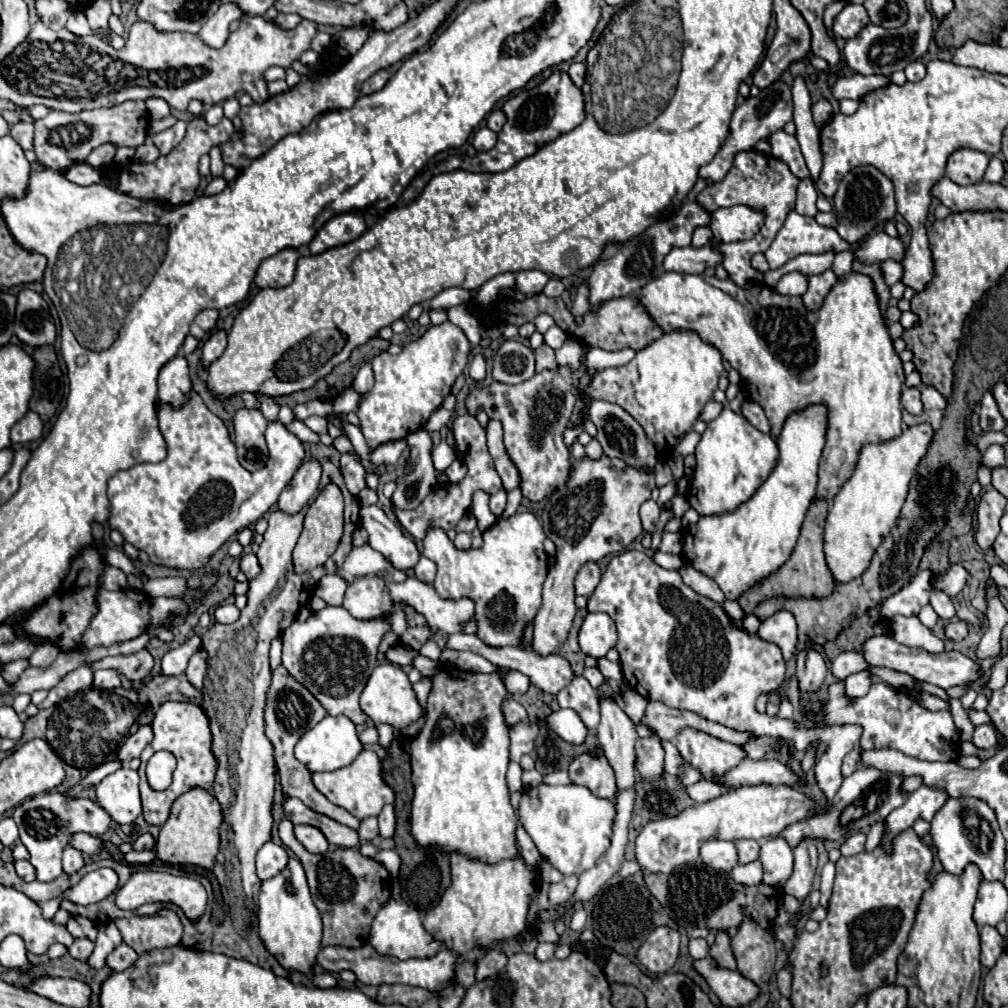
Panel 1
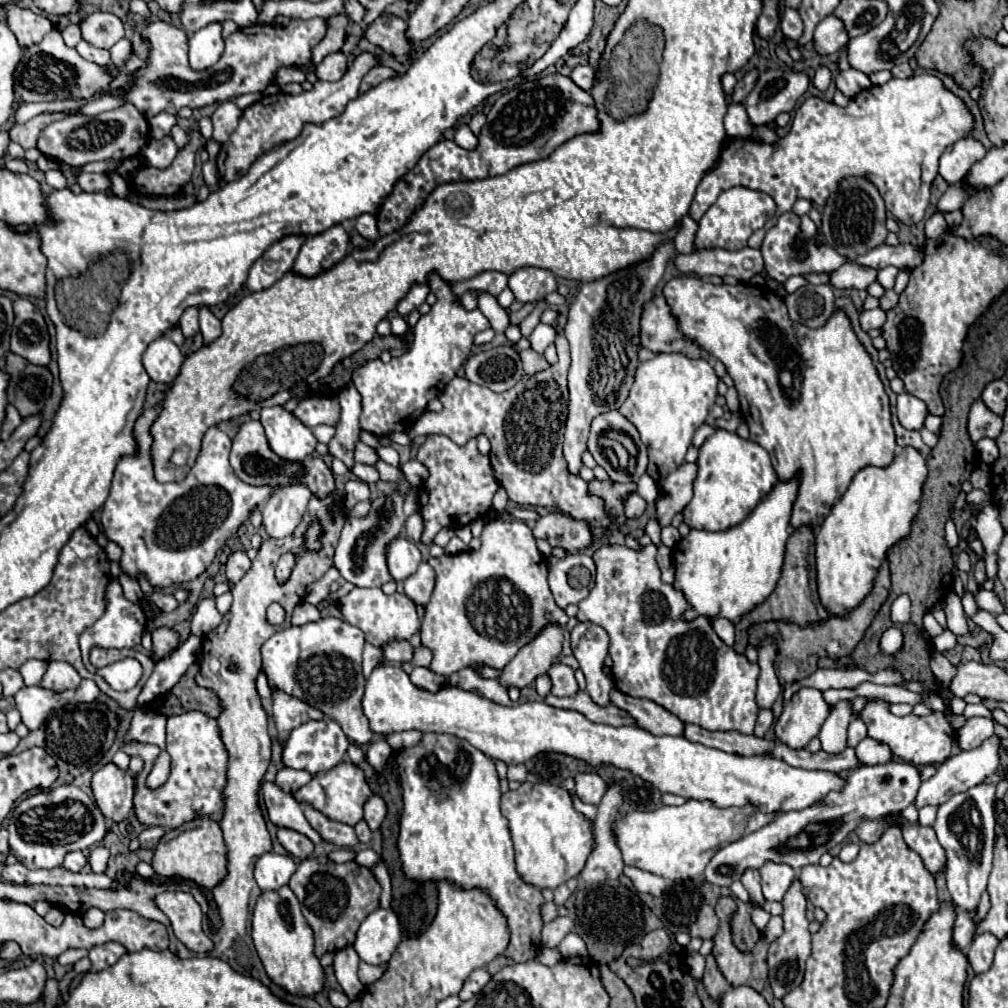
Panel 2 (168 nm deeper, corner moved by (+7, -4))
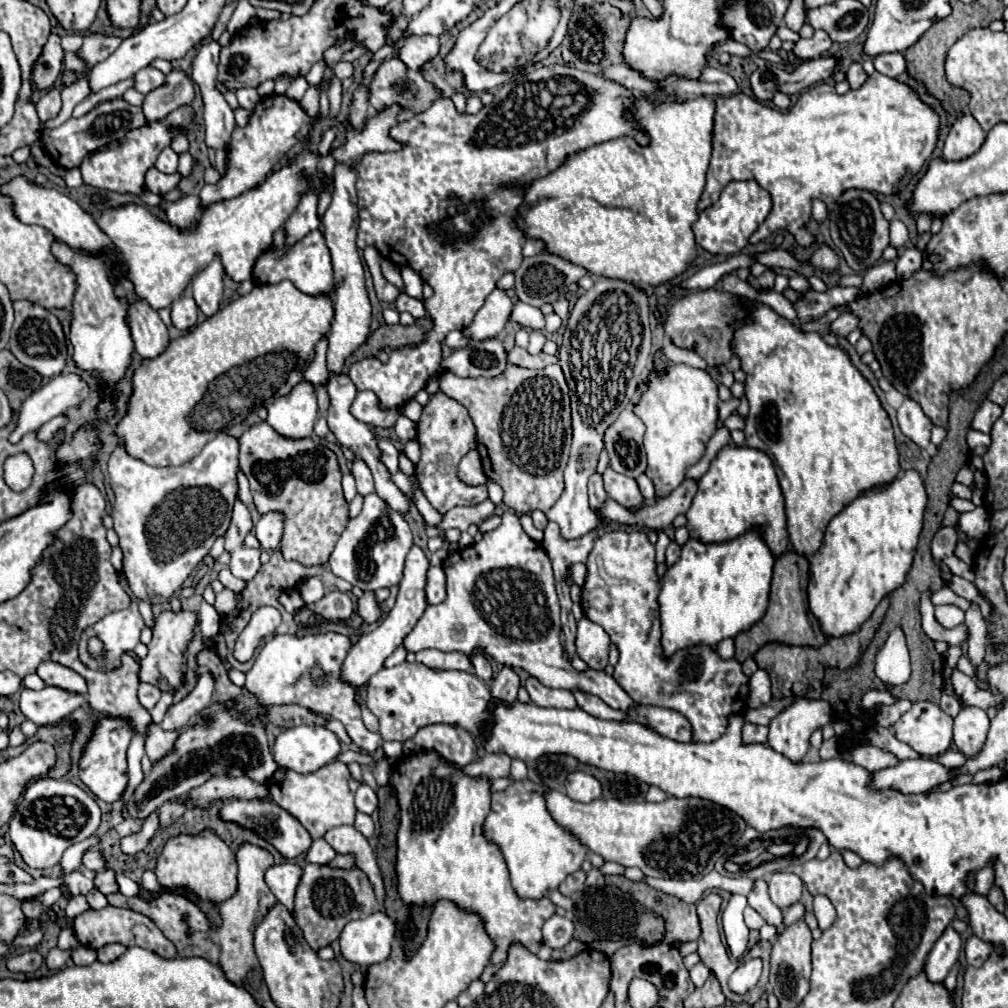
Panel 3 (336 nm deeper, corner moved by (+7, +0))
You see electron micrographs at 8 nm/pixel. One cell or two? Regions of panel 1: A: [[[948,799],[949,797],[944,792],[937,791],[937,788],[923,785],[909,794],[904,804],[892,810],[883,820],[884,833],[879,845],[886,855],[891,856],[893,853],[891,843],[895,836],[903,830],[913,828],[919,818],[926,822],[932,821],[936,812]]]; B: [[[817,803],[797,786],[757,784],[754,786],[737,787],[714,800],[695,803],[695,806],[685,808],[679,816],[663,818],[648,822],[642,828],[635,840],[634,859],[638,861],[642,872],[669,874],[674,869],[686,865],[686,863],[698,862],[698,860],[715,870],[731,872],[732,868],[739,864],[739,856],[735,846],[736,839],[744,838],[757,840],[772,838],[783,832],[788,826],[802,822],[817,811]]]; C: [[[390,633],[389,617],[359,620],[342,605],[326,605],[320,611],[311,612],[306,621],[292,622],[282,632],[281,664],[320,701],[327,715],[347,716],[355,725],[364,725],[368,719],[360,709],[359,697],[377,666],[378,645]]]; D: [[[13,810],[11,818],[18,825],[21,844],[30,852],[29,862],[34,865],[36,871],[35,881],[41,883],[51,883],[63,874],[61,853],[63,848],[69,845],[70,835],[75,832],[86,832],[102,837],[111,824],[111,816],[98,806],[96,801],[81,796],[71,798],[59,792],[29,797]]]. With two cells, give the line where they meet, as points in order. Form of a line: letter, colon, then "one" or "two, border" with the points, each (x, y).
A: one
B: two, border (734, 841), (718, 838), (707, 839), (698, 849), (699, 859)
C: one
D: one

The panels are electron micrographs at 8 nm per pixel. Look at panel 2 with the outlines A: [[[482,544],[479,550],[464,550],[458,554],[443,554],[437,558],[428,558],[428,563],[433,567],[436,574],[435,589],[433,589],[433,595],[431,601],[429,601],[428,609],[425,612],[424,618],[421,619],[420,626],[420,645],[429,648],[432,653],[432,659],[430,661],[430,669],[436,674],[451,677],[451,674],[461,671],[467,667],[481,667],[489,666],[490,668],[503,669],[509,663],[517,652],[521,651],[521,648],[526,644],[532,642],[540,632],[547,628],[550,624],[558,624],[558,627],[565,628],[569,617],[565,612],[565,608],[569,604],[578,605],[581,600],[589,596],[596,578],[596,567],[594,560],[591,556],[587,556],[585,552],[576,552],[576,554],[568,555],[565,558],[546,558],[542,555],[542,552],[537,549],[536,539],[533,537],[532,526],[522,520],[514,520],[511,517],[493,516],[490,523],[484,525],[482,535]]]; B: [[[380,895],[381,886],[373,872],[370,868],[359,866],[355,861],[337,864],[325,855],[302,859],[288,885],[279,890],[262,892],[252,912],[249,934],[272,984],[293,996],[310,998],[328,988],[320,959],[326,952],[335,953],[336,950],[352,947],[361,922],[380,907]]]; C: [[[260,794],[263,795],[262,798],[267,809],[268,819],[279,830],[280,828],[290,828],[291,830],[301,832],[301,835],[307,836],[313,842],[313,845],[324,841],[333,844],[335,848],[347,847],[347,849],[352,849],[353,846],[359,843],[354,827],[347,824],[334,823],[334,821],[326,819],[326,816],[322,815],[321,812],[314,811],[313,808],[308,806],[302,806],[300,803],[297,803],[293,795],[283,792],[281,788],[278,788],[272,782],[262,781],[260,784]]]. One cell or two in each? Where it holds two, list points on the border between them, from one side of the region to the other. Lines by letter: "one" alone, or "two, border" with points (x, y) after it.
A: two, border (548, 558), (547, 583), (554, 601), (564, 609)
B: two, border (288, 884), (288, 888), (296, 898), (301, 914), (312, 932), (313, 952), (319, 959)
C: two, border (303, 806), (304, 817), (323, 840)

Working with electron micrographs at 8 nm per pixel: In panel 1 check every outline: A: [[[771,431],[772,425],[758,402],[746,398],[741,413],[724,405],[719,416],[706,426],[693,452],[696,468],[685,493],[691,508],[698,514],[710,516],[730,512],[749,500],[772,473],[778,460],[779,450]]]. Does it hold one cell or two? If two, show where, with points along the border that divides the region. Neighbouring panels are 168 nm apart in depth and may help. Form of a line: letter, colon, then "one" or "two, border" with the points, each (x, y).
A: two, border (740, 413), (755, 427), (770, 433)

